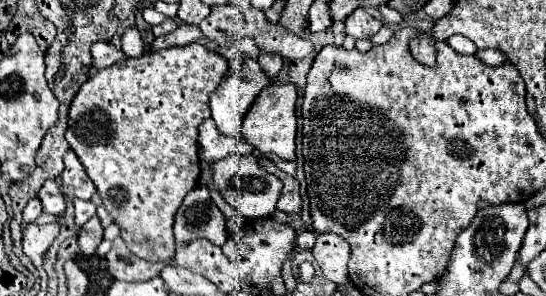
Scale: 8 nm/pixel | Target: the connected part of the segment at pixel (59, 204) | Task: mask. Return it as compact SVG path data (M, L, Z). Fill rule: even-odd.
M54 180L44 182L44 186L42 186L40 192L38 192L38 198L40 198L40 202L42 202L42 210L48 212L48 214L60 216L60 214L66 210L64 194L62 194L62 190L58 188L58 184L56 184Z

